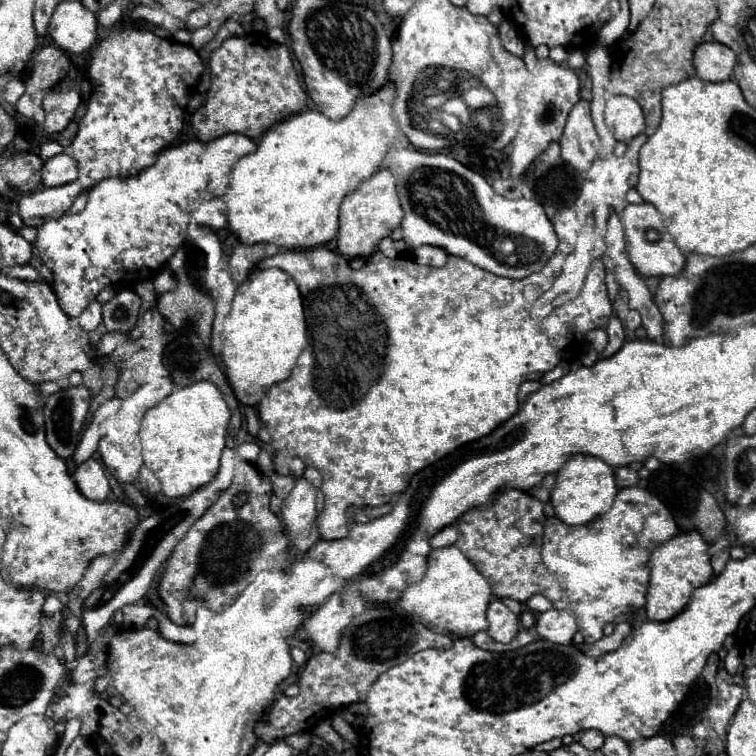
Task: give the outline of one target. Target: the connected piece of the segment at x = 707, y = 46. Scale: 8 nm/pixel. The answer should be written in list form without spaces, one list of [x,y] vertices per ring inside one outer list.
[[[702,41],[694,49],[694,65],[702,79],[724,81],[734,73],[736,53],[720,41]]]

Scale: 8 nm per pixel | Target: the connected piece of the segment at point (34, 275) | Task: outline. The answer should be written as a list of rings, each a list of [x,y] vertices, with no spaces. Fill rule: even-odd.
[[[18,265],[18,267],[12,267],[12,269],[6,269],[6,273],[12,275],[12,277],[18,277],[22,281],[30,281],[30,283],[40,279],[38,277],[38,269],[32,267],[32,265]]]

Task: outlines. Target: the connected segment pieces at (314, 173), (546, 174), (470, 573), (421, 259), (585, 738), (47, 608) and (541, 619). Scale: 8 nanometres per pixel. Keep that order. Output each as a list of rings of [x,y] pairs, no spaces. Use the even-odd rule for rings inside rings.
[[[386,79],[374,95],[362,95],[342,119],[330,119],[316,109],[304,109],[274,123],[274,127],[260,137],[256,149],[238,159],[232,169],[232,183],[226,193],[232,231],[236,231],[242,241],[270,241],[278,247],[312,247],[330,241],[338,231],[338,209],[342,199],[350,195],[350,191],[356,191],[358,183],[374,175],[396,141],[398,125],[392,117],[394,97],[396,83]]]
[[[558,141],[550,143],[524,175],[526,185],[534,191],[534,199],[552,209],[572,205],[582,187],[582,179],[576,179],[576,171],[560,157]]]
[[[444,545],[430,549],[426,555],[426,573],[418,583],[410,583],[406,591],[402,591],[402,607],[408,613],[420,615],[426,623],[436,627],[460,633],[460,635],[474,635],[480,629],[488,627],[486,621],[486,605],[490,601],[490,587],[488,581],[478,573],[478,569],[462,555],[456,545]]]
[[[422,245],[414,251],[414,257],[418,263],[422,265],[434,265],[434,267],[442,267],[446,263],[446,253],[440,247],[434,245]]]
[[[586,729],[586,731],[582,733],[582,737],[580,737],[580,743],[582,743],[584,747],[588,747],[588,749],[600,747],[602,741],[604,741],[604,735],[602,735],[600,731],[594,731],[594,729]]]
[[[46,595],[46,601],[44,601],[44,605],[42,605],[42,615],[52,617],[52,615],[56,615],[60,609],[62,609],[62,603],[60,603],[54,595]]]
[[[552,607],[540,613],[536,619],[536,631],[552,643],[568,643],[572,635],[576,633],[576,629],[578,625],[576,625],[574,615],[564,609]]]

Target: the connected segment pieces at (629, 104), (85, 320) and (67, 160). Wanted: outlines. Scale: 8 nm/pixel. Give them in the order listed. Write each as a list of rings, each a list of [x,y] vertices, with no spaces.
[[[612,95],[606,103],[606,125],[614,131],[616,141],[628,143],[644,131],[644,113],[636,99]]]
[[[98,301],[90,303],[90,307],[86,307],[82,311],[82,315],[76,317],[78,327],[82,327],[84,331],[96,331],[98,325],[102,323],[102,305]]]
[[[62,151],[42,163],[44,185],[62,185],[62,183],[74,181],[76,175],[78,175],[78,165],[76,165],[76,159],[68,151]]]

